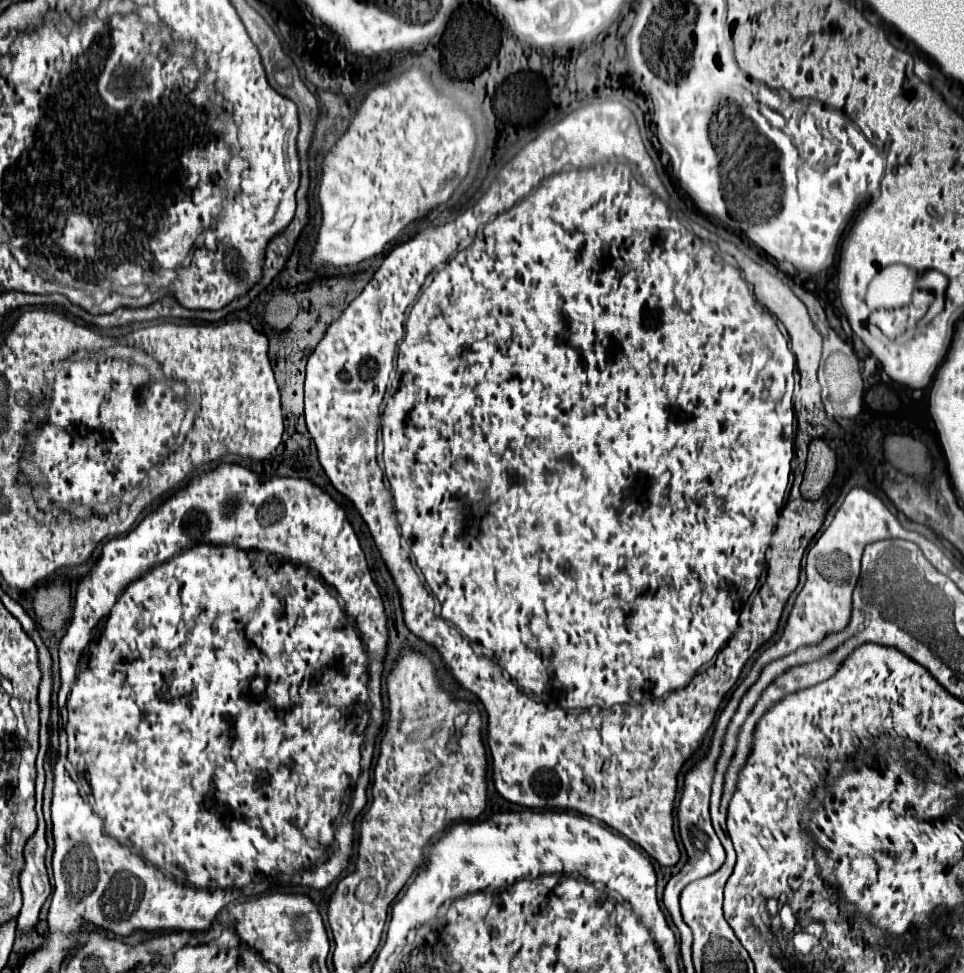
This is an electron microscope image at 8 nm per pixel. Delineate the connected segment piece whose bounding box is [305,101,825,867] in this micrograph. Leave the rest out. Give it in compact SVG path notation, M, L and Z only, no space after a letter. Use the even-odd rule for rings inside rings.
M603 101L603 103L597 103L597 105L587 105L587 107L581 107L581 109L577 109L577 111L575 111L575 113L571 113L571 115L567 115L567 117L565 117L565 119L563 119L563 121L559 121L559 123L555 123L555 125L553 125L553 127L549 127L549 129L545 129L545 131L543 131L543 133L541 133L541 135L539 135L539 137L537 137L537 139L533 139L533 141L529 141L529 143L527 143L527 145L525 145L525 147L524 147L524 145L525 145L525 143L523 143L523 145L522 145L522 147L523 147L523 149L521 149L521 147L519 147L519 149L517 149L517 150L521 150L521 151L519 151L519 153L517 153L517 155L515 155L515 157L514 157L514 154L515 154L515 153L511 153L511 157L509 157L509 161L505 161L505 167L499 167L499 168L503 168L503 169L501 169L501 171L499 171L499 175L497 175L497 177L495 177L495 181L493 181L493 183L491 183L491 187L489 187L489 191L487 191L487 193L485 193L485 195L483 195L483 199L481 199L481 201L479 201L479 203L475 203L475 205L473 205L473 207L472 207L472 208L470 208L470 209L468 209L468 210L467 210L467 213L463 213L463 214L462 214L462 215L460 215L460 216L459 216L459 217L458 217L458 218L457 218L457 219L455 219L455 220L454 220L454 221L451 221L451 223L447 223L447 225L443 225L443 227L433 227L433 229L423 229L423 231L421 231L421 233L419 233L419 235L415 235L415 237L412 237L412 238L411 238L411 239L409 239L409 240L408 240L408 241L406 241L406 242L404 242L404 243L402 243L402 244L399 244L399 247L395 247L395 249L393 249L393 251L391 251L391 253L389 253L389 255L387 255L387 257L385 257L385 259L383 259L383 263L381 263L381 267L379 267L379 269L377 269L377 273L375 273L375 275L373 275L373 279L371 279L371 281L369 281L369 285L367 285L367 287L365 287L365 289L363 289L363 293L361 293L361 295L359 295L359 297L357 297L357 299L355 299L355 301L353 301L353 303L351 303L351 305L349 305L349 307L347 307L347 309L345 309L345 311L343 311L343 315L341 315L341 317L339 317L339 319L337 319L337 321L333 321L333 323L331 323L331 325L329 325L329 329L327 329L327 333L325 333L325 337L323 337L323 339L321 339L321 343L319 343L319 345L317 345L317 349L315 349L315 351L313 351L313 355L311 355L311 357L309 357L309 361L307 361L307 379L305 379L305 421L307 421L307 429L309 429L309 433L311 433L311 437L313 437L313 441L315 441L315 445L317 445L317 453L319 453L319 463L321 463L321 467L323 467L323 469L325 469L325 473L327 473L327 477L329 477L329 481L331 481L331 483L333 483L333 487L335 487L335 489L337 489L337 491L339 491L339 493L343 493L343 495L345 495L345 497L349 497L349 499L351 499L351 501L353 501L353 505L355 505L355 509L357 509L357 511L359 511L359 513L361 513L361 517L363 517L363 521L365 521L365 523L367 523L367 527L369 527L369 531L371 531L371 535L373 535L373 539L375 539L375 545L377 545L377 547L379 547L379 551L381 551L381 557L383 557L383 561L385 561L385 563L387 563L387 567L389 567L389 571L391 571L391 575L393 575L393 581L395 581L395 585L397 585L397 589L399 589L399 595L401 595L401 605L403 605L403 615L405 615L405 623L407 623L407 627L409 627L409 629L411 629L411 631L413 631L413 633L415 633L415 635L417 635L417 637L421 637L421 639L425 639L425 641L427 641L427 643L431 643L431 645L435 645L435 647L437 647L437 649L439 649L439 653L441 653L441 657L443 657L443 661L445 661L445 665L447 665L447 667L449 667L449 669L451 669L451 673L453 673L453 677L455 677L455 679L457 679L457 681L459 681L459 685L461 685L461 687L467 687L467 689L469 689L469 691L471 691L471 693L473 693L473 695L477 695L477 697L479 697L479 701L481 701L481 703L483 703L483 705L485 705L485 709L487 709L487 715L489 715L489 741L487 741L487 743L489 743L489 749L491 749L491 757L493 757L493 781L495 781L495 789L497 789L497 791L499 791L499 795L501 795L501 797L505 797L505 799L507 799L507 801L511 801L511 803L515 803L515 805L521 805L521 807L529 807L529 809L537 809L537 807L539 807L539 809L543 809L543 807L551 807L551 809L573 809L573 811L577 811L577 813L581 813L581 815L587 815L587 817L595 817L595 819L599 819L599 821L603 821L603 823L607 823L607 825L609 825L609 827L611 827L611 829L615 829L615 831L617 831L617 833L621 833L621 835L623 835L623 837L627 837L627 839L629 839L629 841L633 841L633 843L635 843L635 845L639 845L639 847L641 847L641 849L643 849L643 851L645 851L645 853L647 853L647 855L649 855L649 857L651 857L651 859L655 859L655 861L657 861L657 863L659 863L659 865L665 865L665 867L671 867L671 865L675 865L675 863L677 863L677 861L679 861L679 847L677 847L677 841L675 841L675 835L673 835L673 801L675 801L675 787L677 787L677 773L679 773L679 769L681 769L681 767L683 767L683 763L685 763L685 761L687 761L687 757L689 757L689 755L691 755L691 753L693 753L693 751L695 751L695 749L697 749L697 747L699 747L699 745L701 745L701 739L703 739L703 735L705 735L705 733L707 733L707 729L709 729L709 727L711 727L711 723L713 723L713 719L715 719L715 713L717 713L717 709L719 709L719 703L721 703L721 699L723 699L723 697L725 697L725 693L727 693L727 691L729 691L729 689L731 689L731 687L733 687L733 685L735 685L735 681L737 681L737 677L739 677L739 673L741 673L741 669L743 669L743 665L745 665L745 663L747 663L747 659L749 659L749 657L751 657L751 653L753 653L753 651L755 651L755 649L757 649L757 647L759 647L759 645L763 645L763 643L765 643L765 641L769 641L769 639L771 639L771 635L773 635L773 633L775 633L775 631L777 631L777 625L779 625L779 619L781 619L781 611L783 611L783 605L785 605L785 601L787 601L787 599L789 599L789 595L791 595L791 593L793 593L793 589L795 589L795 587L797 587L797 583L799 583L799 567L801 567L801 557L803 557L803 551L805 551L805 547L807 547L807 545L809 545L809 541L811 541L811 539L813 539L813 537L815 537L815 533L817 533L817 531L819 531L819 529L821 529L821 525L823 525L823 521L825 521L825 505L823 505L823 501L821 501L821 499L819 499L819 501L809 501L809 505L807 505L807 499L805 499L805 497L801 497L801 495L799 495L799 477L797 477L797 481L795 481L795 485L793 485L793 487L795 487L795 491L793 491L793 493L791 493L791 491L789 491L789 499L787 499L787 505L785 505L785 507L783 507L783 499L785 499L785 489L787 489L787 483L789 483L789 477L790 477L790 475L791 475L791 459L793 459L793 443L795 443L795 429L797 429L797 427L795 427L795 413L793 413L793 371L795 371L795 359L797 359L797 369L799 369L799 375L801 375L801 381L799 381L799 385L819 385L819 383L817 383L817 369L819 369L819 361L821 361L821 347L819 347L819 349L817 349L817 343L815 343L815 345L813 345L813 347L811 347L811 343L809 343L809 335L807 335L807 337L805 337L805 341L807 341L807 343L799 343L799 345L797 345L797 343L795 343L795 339L793 339L793 353L795 353L795 355L793 355L793 353L791 353L791 351L789 351L789 347L787 347L787 339L785 339L785 337L783 337L783 333L781 333L781 331L779 331L779 327L777 327L777 325L775 325L775 321L773 321L773 317L771 317L771 313L769 313L769 311L773 311L773 313L775 313L775 315L777 315L777 319L779 319L779 321L781 321L781 323L783 323L783 325L785 325L785 329L787 329L787 331L817 331L817 329L815 329L815 325L813 325L813 321L811 321L811 317L809 317L809 313L807 313L807 307L805 307L805 305L803 305L803 303L801 303L801 301L799 301L799 299L797 299L797 295L795 295L795 293L793 293L793 291L791 291L791 289L789 289L789 285L785 285L785 283L783 283L783 281L781 281L781 279L779 279L779 277L775 277L775 275L773 275L773 273L769 273L769 271L767 271L767 269L765 269L765 267L761 267L761 265L759 265L759 263L755 263L755 261L753 261L753 259L751 259L751 257L747 257L747 255L745 255L745 253L743 253L743 251L741 251L741 249L739 249L739 247L737 247L737 245L735 245L735 243L729 243L729 241L723 241L723 239L721 239L721 237L717 237L717 235L713 235L713 237L711 237L711 241L713 241L713 243L717 243L717 245L721 245L721 247L723 247L723 249L725 249L725 251L727 251L727 253L729 253L729 255L731 255L731 257L733 257L733 259L735 259L735 261L737 261L737 265L739 265L739 269L741 269L741 271L743 271L743 273L745 273L745 279L747 279L747 281L745 281L745 279L743 279L743 277L741 277L741 271L739 271L739 269L737 269L737 267L735 267L735 265L729 265L729 263L727 263L727 265L725 265L725 261L723 261L723 259L721 259L721 257L719 257L719 255L717 255L717 251L715 251L715 249L713 249L713 247L711 247L711 245L709 245L709 243L705 243L705 241L701 241L701 239L699 239L699 237L697 237L697 235L695 235L695 233L693 233L693 231L692 231L692 227L691 227L691 229L690 229L690 224L691 224L691 226L692 226L692 224L693 224L693 223L696 223L696 222L694 222L694 221L692 221L692 220L690 220L690 219L689 219L689 218L688 218L688 217L687 217L687 216L685 216L685 214L684 214L684 213L683 213L683 212L682 212L682 210L681 210L681 209L680 209L680 208L679 208L679 207L678 207L678 205L677 205L677 204L676 204L676 203L675 203L675 202L674 202L674 201L672 201L672 200L671 200L671 199L670 199L670 197L669 197L669 194L668 194L668 193L667 193L667 190L666 190L666 189L665 189L665 187L664 187L664 185L663 185L663 183L661 183L661 179L659 179L659 177L657 177L657 171L655 171L655 165L653 165L653 159L651 159L651 157L649 157L649 155L647 155L647 151L645 151L645 147L643 147L643 141L641 141L641 135L639 135L639 127L637 127L637 121L635 121L635 117L633 117L633 113L631 113L631 109L627 109L627 107L625 107L625 105L623 105L623 103L617 103L617 101ZM615 161L625 161L625 163L635 163L635 165L637 165L637 171L639 171L639 173L641 173L641 177L643 177L643 183L645 183L645 185L647 185L647 187L649 187L649 189L651 189L651 191L653 191L653 193L651 193L651 191L649 191L649 189L647 189L647 187L645 187L645 185L641 185L641 183L639 183L639 181L637 181L637 179L635 179L635 175L633 175L633 173L631 173L631 169L629 169L629 165L625 165L625 163L615 163ZM567 165L569 165L569 167L575 167L575 169L581 169L581 167L591 167L591 169L581 169L581 171L567 171L567 173L557 173L557 175L553 175L553 177L549 177L549 175L551 175L551 173L555 173L555 171L557 171L557 167L567 167ZM437 267L439 267L439 271L437 271L437 273L435 273L435 277L433 277L433 281L431 281L431 285L429 285L429 287L427 287L427 289L425 289L425 291L423 291L423 293L421 293L421 295L419 295L419 297L417 297L417 293L419 293L419 289L421 289L421 285L423 285L423 281L425 281L425 277L427 277L427 275L429 275L429 273L431 273L431 271L435 271L435 269L437 269ZM411 303L413 303L413 307L411 307L411 313L409 313L409 319L407 319L407 323L405 323L405 335L403 335L403 313L405 313L405 307L409 307L409 305L411 305ZM398 345L399 345L399 355L397 355L397 377L395 377L395 381L393 381L393 387L391 387L391 393L387 393L387 397L385 397L385 409L383 409L383 415L381 415L381 427L383 427L383 443L385 443L385 453L383 453L383 459L385 459L385 475L387 475L387 479L389 479L389 485L391 485L391 493L389 493L389 491L387 491L387 487L385 487L385 483L383 483L383 473L381 473L381 469L379 469L379 463L377 463L377 431L379 431L379 405L381 405L381 401L383 401L383 395L385 395L385 389L387 389L387 383L389 383L389 375L391 375L391 371L393 371L393 369L394 369L394 366L395 366L395 363L394 363L394 361L395 361L395 357L396 357L396 352L397 352L397 349L398 349ZM703 377L705 377L705 381L707 381L707 383L711 383L711 385L713 385L713 387L719 387L719 389L721 389L721 391L723 391L723 401L727 401L727 403L725 403L725 405L703 405ZM397 519L399 519L399 523L401 523L401 529L402 529L402 532L404 532L404 533L402 533L402 534L401 534L401 535L402 535L402 536L403 536L403 537L404 537L404 538L406 538L406 539L409 539L409 540L411 540L411 551L413 551L413 555L415 555L415 559L417 559L417 567L419 567L419 569L421 569L421 571L423 571L423 575L425 575L425 581L427 581L427 585L429 585L429 587L431 587L431 591L433 591L433 595L435 595L435 597L437 597L437 599L439 599L439 603L441 603L441 607L443 607L443 613L441 613L441 615L443 615L443 619L447 619L447 621L451 621L451 623L453 623L453 625L455 625L455 627L457 627L457 629L459 629L459 631L461 631L461 633L459 633L459 631L457 631L457 629L455 629L455 627L453 627L453 625L449 625L449 623L445 623L445 621L443 621L443 619L441 619L441 617L437 617L437 615L435 615L435 613L433 613L433 597L431 597L431 595L429 595L429 591L427 591L427 589L425 589L425 587L423 587L423 583L421 583L421 579L419 579L419 575L417 575L417 573L415 573L415 569L413 569L413 565L411 565L411 561L409 561L409 553L407 553L407 551L405 551L405 549L403 549L403 547L401 547L401 543L399 543L399 531L397 531ZM765 551L767 551L767 577L765 577L765 581L763 581L763 585L761 585L761 587L759 587L759 591L757 591L757 595L753 595L753 597L751 597L751 601L749 601L749 609L747 609L747 605L745 605L745 603L747 603L747 599L749 599L749 595L751 595L751 593L753 593L753 591L755 591L755 587L757 587L757 583L759 583L759 577L761 577L761 573L763 573L763 569L765 569ZM461 635L465 635L465 637L467 637L467 639L469 639L469 641L473 641L473 643L477 643L477 645L481 645L481 649L483 649L483 653L485 653L485 655L487 655L487 657L485 657L485 655L477 655L477 653L475 653L475 651L473 651L473 649L471 649L471 643L465 643L465 639L461 639ZM715 653L717 653L717 661L715 661L715 663L713 663L713 665L711 665L711 667L707 667L707 669L705 669L705 671L701 671L701 673L698 673L698 670L699 670L699 668L700 668L700 667L703 667L703 665L707 665L707 663L709 663L709 661L711 661L711 659L713 659L713 655L715 655Z

